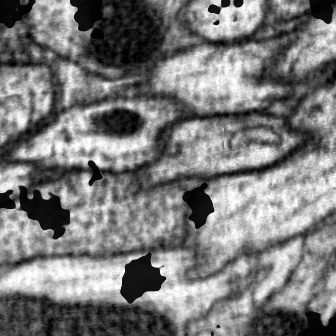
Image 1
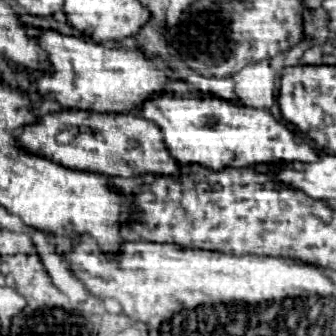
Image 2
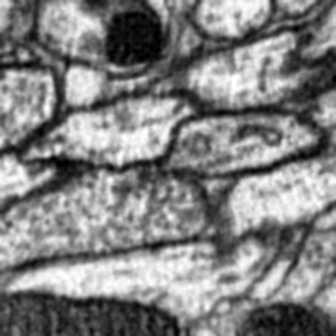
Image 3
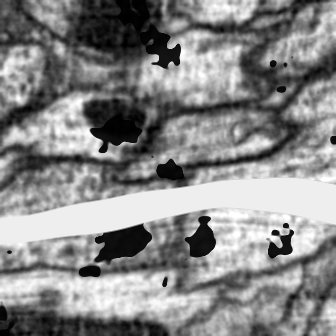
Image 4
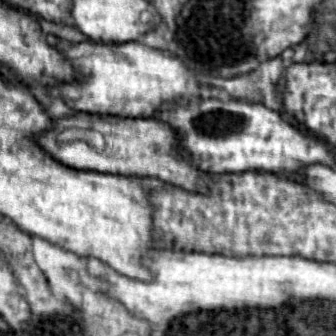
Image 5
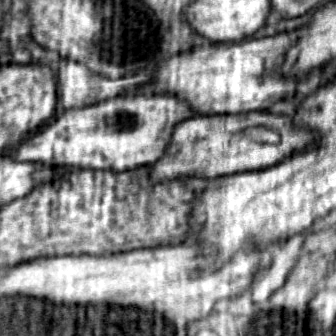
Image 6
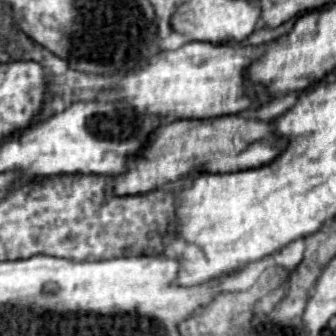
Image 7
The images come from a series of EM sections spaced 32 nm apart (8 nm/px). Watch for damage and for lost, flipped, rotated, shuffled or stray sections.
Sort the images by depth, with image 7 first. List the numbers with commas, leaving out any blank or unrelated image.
7, 4, 5, 1, 6, 2, 3

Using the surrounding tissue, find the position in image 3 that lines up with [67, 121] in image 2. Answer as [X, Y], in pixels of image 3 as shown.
[268, 121]

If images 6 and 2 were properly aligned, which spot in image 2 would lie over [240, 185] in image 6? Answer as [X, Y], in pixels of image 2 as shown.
[95, 185]

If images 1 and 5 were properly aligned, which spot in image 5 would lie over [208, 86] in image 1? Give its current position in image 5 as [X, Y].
[127, 86]

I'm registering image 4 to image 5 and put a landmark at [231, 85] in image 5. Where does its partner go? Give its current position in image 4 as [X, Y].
[104, 72]

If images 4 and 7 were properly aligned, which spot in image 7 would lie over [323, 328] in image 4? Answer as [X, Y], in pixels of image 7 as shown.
[322, 300]

